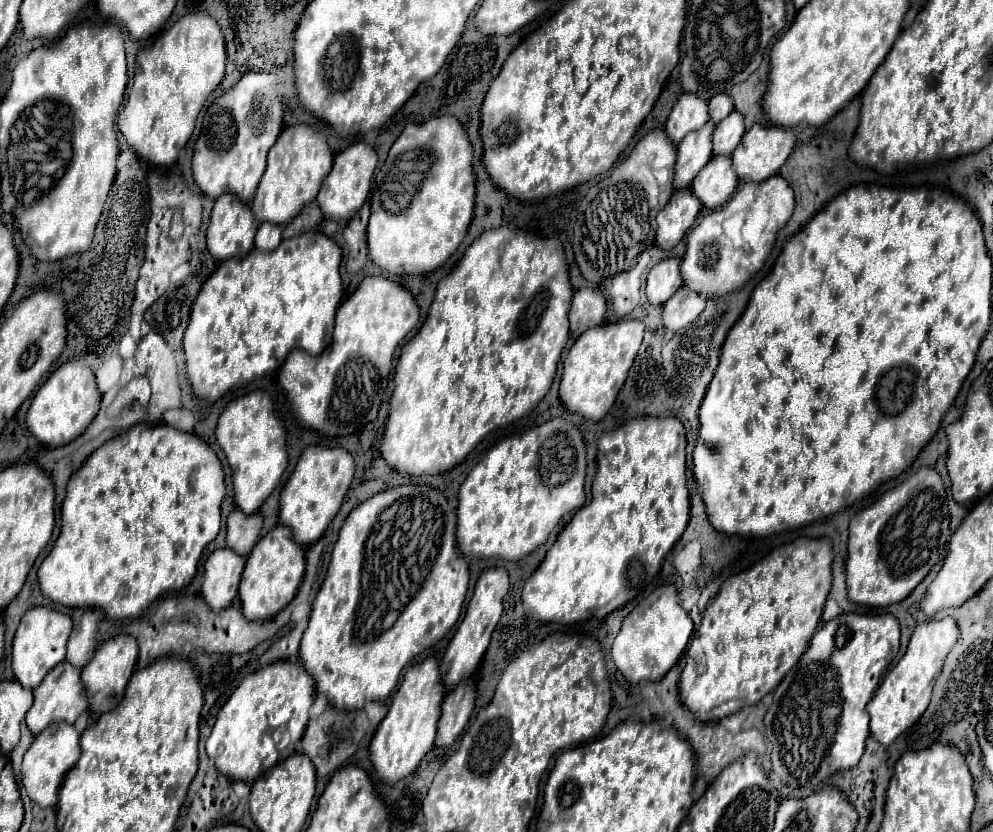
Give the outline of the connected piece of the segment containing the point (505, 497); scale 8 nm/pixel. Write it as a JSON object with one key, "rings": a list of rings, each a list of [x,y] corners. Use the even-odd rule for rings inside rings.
{"rings":[[[554,418],[520,436],[501,441],[474,466],[458,492],[458,548],[466,556],[520,560],[542,546],[564,514],[578,510],[586,502],[586,444],[576,424]]]}

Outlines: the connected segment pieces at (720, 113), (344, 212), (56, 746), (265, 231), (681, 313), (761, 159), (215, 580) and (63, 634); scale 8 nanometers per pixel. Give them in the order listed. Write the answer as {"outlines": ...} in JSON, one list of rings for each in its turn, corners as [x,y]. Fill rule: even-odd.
{"outlines":[[[[718,94],[710,98],[710,120],[718,124],[718,120],[724,120],[734,110],[734,104],[728,94]]],[[[356,142],[356,144],[348,146],[344,152],[340,152],[334,158],[334,168],[326,176],[326,180],[318,192],[318,206],[328,220],[348,222],[364,206],[364,202],[370,196],[370,184],[372,184],[372,174],[376,170],[376,164],[378,164],[376,150],[364,142]]],[[[54,722],[44,728],[24,754],[22,762],[22,782],[26,786],[28,796],[38,802],[40,806],[56,806],[58,802],[58,788],[66,776],[66,772],[76,764],[80,756],[80,734],[74,730],[72,724]]],[[[260,224],[256,232],[256,248],[258,250],[274,250],[282,242],[282,226],[278,224]]],[[[682,286],[662,308],[664,308],[664,328],[668,332],[678,332],[684,326],[692,324],[706,306],[706,298],[690,292]]],[[[754,124],[732,154],[734,170],[744,182],[762,182],[778,174],[794,148],[794,134],[778,126]]],[[[230,548],[214,550],[204,564],[202,598],[210,610],[222,612],[238,594],[240,574],[244,570],[244,558]]],[[[36,606],[30,608],[24,616],[22,622],[16,630],[14,636],[14,648],[12,648],[12,670],[14,676],[20,684],[26,684],[28,688],[36,688],[42,678],[64,660],[66,654],[66,644],[72,632],[72,618],[68,614],[56,612],[52,608]]]]}

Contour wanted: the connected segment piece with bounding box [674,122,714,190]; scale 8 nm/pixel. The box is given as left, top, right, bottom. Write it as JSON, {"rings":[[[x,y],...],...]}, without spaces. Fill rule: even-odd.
{"rings":[[[706,122],[704,128],[698,132],[688,132],[686,138],[678,144],[678,160],[676,160],[676,174],[674,174],[674,188],[688,188],[694,176],[706,166],[712,158],[710,136],[714,132],[714,124]]]}

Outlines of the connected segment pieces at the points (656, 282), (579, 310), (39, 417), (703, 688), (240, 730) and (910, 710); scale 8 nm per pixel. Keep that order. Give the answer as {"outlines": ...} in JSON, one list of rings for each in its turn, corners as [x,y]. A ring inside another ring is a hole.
{"outlines":[[[[666,258],[660,264],[656,264],[648,274],[648,284],[646,284],[648,302],[654,306],[662,306],[680,286],[682,286],[680,260]]],[[[582,288],[574,292],[568,320],[570,320],[570,332],[582,334],[592,326],[600,326],[604,322],[606,314],[606,298],[596,288]]],[[[76,358],[68,360],[36,392],[30,410],[26,414],[26,426],[38,438],[40,444],[50,448],[64,446],[76,440],[94,420],[100,408],[100,398],[102,396],[98,392],[92,368],[84,360],[76,360]]],[[[798,538],[794,540],[792,544],[786,544],[782,548],[776,548],[770,556],[766,556],[764,560],[760,560],[756,566],[752,566],[750,570],[746,572],[740,572],[732,578],[728,578],[720,592],[716,594],[716,598],[706,606],[704,614],[702,614],[702,624],[698,628],[698,632],[694,634],[684,658],[686,658],[686,664],[682,668],[682,674],[680,674],[680,682],[678,682],[678,690],[680,690],[680,700],[682,704],[702,722],[720,722],[722,718],[728,718],[736,712],[740,712],[742,708],[748,708],[748,706],[754,706],[756,702],[760,702],[768,692],[772,692],[780,682],[782,678],[786,676],[786,672],[800,660],[800,656],[804,654],[804,650],[808,648],[810,644],[810,638],[814,636],[816,628],[818,628],[818,622],[820,622],[820,616],[822,616],[822,610],[824,610],[824,602],[826,602],[826,596],[830,592],[830,584],[832,584],[832,544],[828,538]]],[[[272,662],[270,666],[246,676],[234,690],[230,700],[220,708],[206,752],[214,760],[216,770],[230,778],[252,784],[258,772],[270,770],[274,764],[294,754],[308,722],[310,706],[316,698],[312,676],[300,662]]],[[[942,618],[936,622],[916,626],[906,654],[884,676],[874,698],[866,706],[866,714],[870,716],[872,738],[876,738],[880,744],[888,746],[922,716],[922,712],[930,704],[932,688],[936,684],[936,678],[942,672],[944,658],[950,652],[950,648],[956,644],[956,640],[958,640],[958,628],[956,628],[954,618]]]]}

